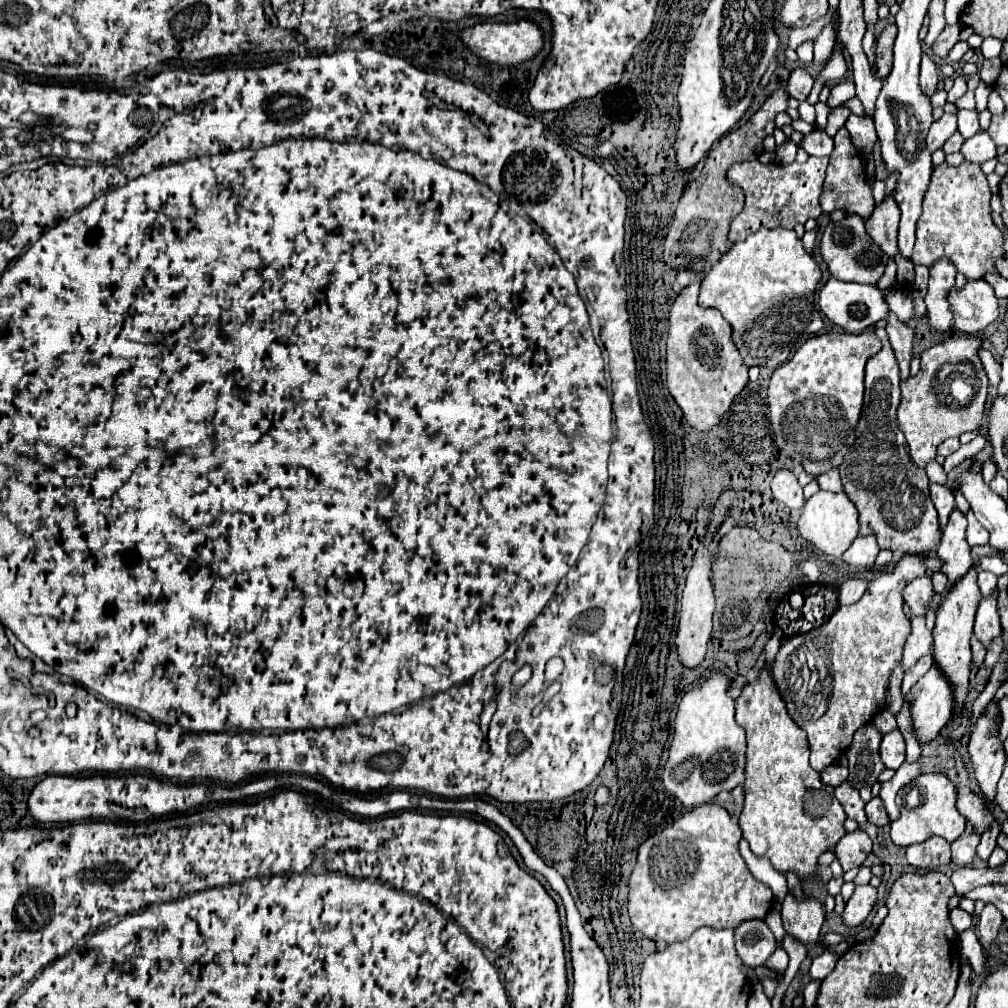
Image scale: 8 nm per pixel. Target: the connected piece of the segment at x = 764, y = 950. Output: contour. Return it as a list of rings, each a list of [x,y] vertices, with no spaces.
[[[744,921],[736,927],[736,951],[748,967],[760,967],[776,951],[776,939],[764,921]]]

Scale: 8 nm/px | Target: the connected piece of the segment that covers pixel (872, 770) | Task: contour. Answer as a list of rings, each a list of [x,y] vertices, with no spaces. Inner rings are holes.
[[[872,723],[856,731],[854,741],[848,749],[848,761],[850,761],[848,783],[854,785],[854,789],[874,785],[878,781],[878,775],[886,769],[878,753],[880,741],[882,741],[882,735]]]

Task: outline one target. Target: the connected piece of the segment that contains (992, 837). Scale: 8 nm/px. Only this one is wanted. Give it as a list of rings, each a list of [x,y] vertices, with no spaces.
[[[994,823],[994,825],[982,835],[982,841],[980,841],[980,845],[978,845],[978,857],[980,857],[980,859],[988,861],[990,853],[992,853],[994,847],[996,847],[996,837],[998,837],[998,833],[1000,833],[998,829],[1000,829],[1000,825]]]

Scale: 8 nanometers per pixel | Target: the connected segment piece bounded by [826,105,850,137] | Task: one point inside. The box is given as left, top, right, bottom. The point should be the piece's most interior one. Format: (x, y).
(838, 117)

